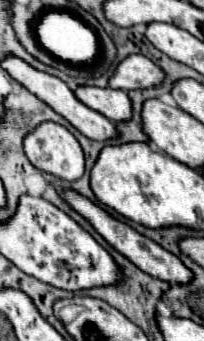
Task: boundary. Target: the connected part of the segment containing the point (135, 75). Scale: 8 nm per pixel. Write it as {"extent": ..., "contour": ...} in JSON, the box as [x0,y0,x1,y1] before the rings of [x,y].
{"extent":[108,54,164,90],"contour":[[[130,54],[126,60],[120,62],[108,86],[114,90],[144,90],[160,86],[164,78],[164,70],[158,68],[152,60],[142,54]]]}

